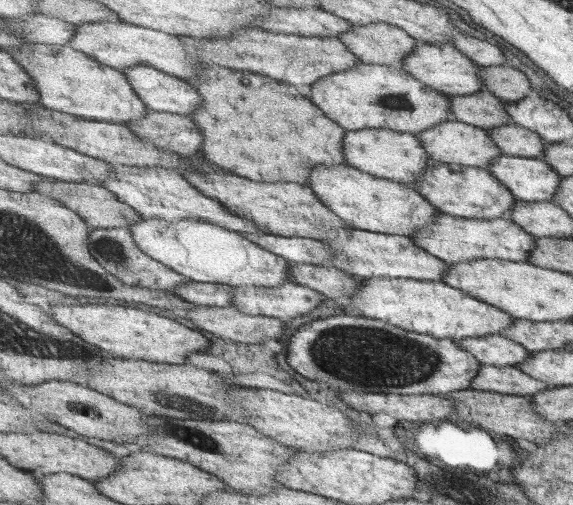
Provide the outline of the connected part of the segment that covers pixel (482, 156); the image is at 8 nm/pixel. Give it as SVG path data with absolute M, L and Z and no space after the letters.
M455 119L426 129L417 134L417 137L424 143L433 162L489 168L492 161L503 154L502 149L494 142L488 130Z

